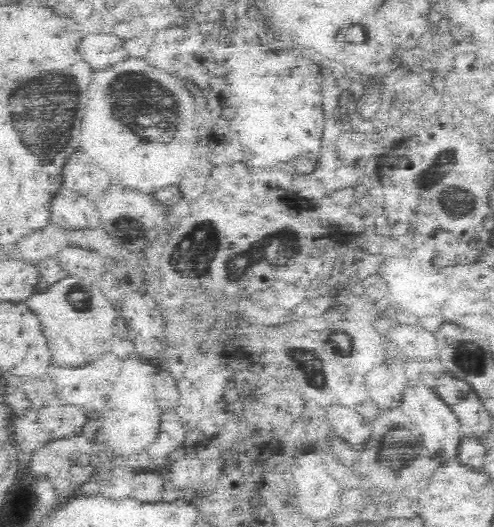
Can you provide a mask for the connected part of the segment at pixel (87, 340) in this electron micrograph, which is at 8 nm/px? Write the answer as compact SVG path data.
M66 275L43 292L34 292L28 303L48 338L54 365L83 366L103 351L122 344L121 332L114 331L117 314L97 281Z

